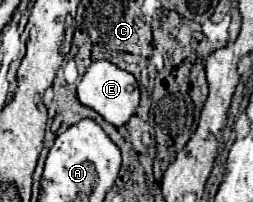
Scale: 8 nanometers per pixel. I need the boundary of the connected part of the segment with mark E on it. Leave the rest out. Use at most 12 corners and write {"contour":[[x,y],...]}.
{"contour":[[109,60],[87,68],[77,98],[119,128],[139,106],[139,84]]}

